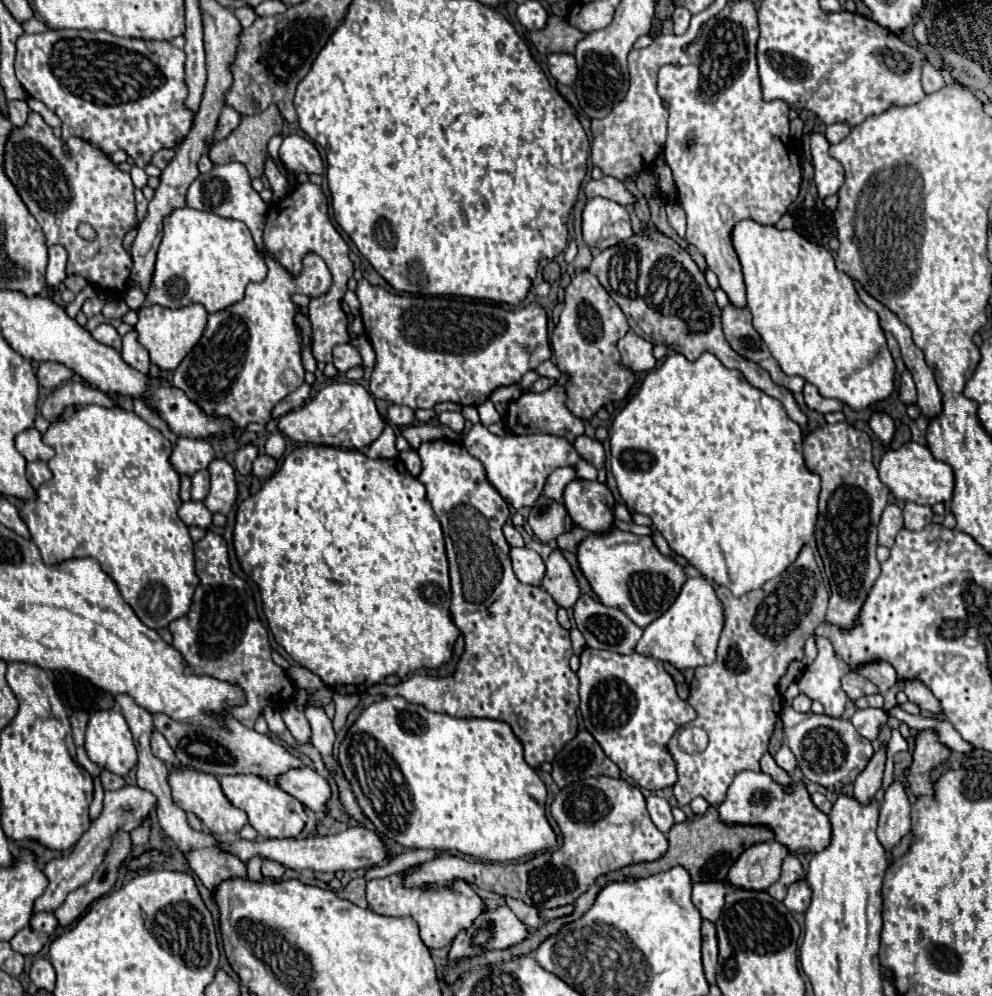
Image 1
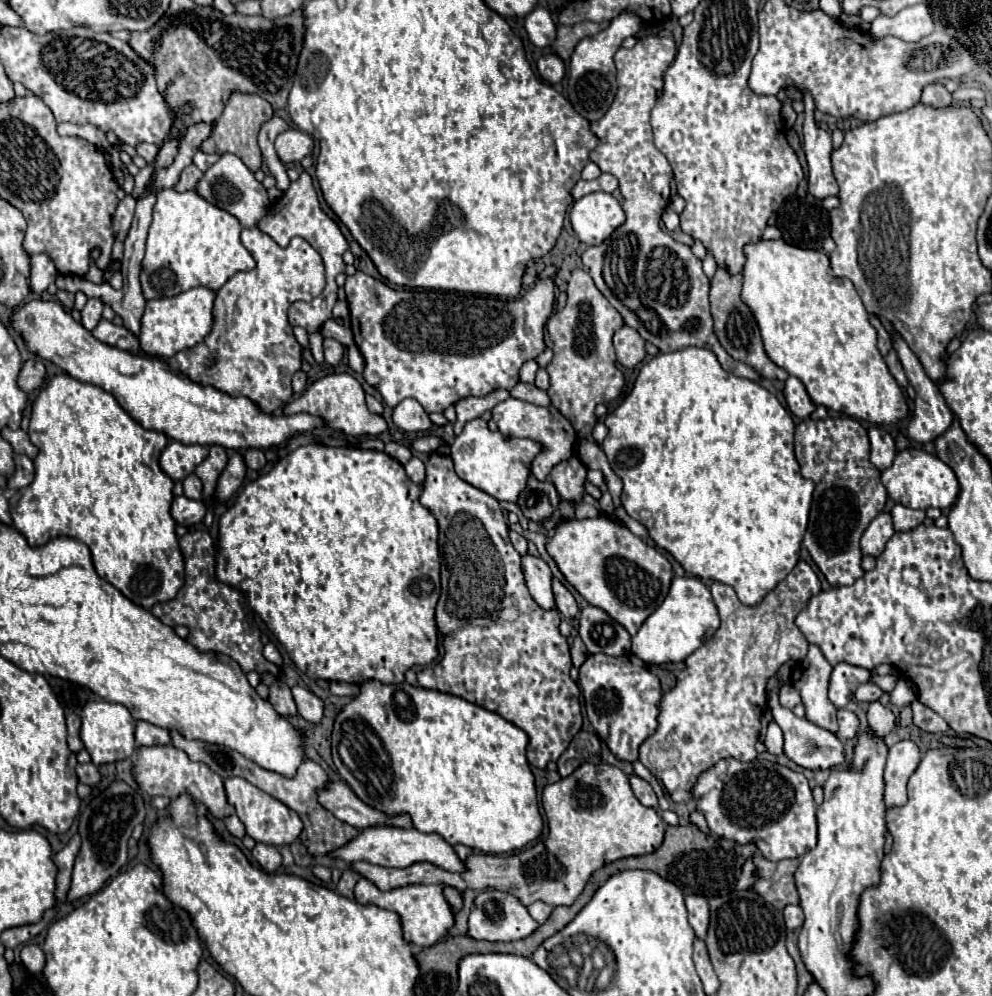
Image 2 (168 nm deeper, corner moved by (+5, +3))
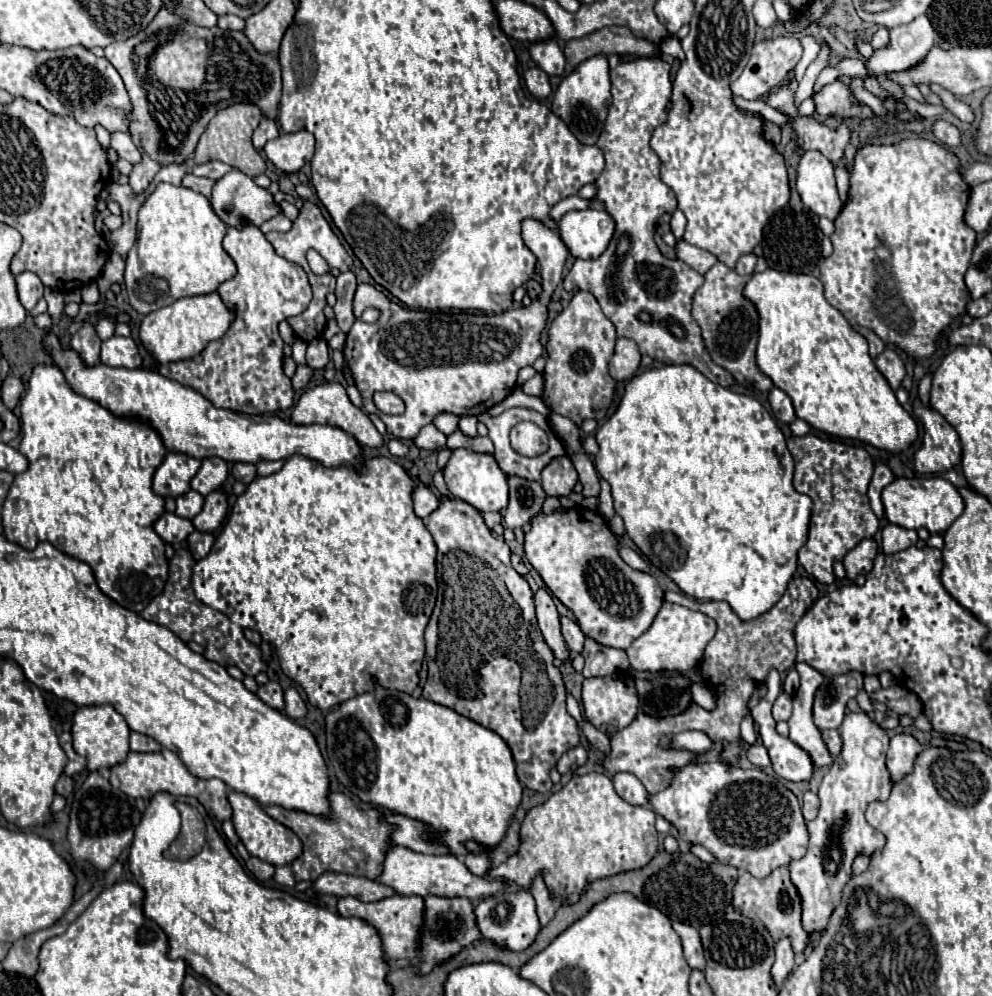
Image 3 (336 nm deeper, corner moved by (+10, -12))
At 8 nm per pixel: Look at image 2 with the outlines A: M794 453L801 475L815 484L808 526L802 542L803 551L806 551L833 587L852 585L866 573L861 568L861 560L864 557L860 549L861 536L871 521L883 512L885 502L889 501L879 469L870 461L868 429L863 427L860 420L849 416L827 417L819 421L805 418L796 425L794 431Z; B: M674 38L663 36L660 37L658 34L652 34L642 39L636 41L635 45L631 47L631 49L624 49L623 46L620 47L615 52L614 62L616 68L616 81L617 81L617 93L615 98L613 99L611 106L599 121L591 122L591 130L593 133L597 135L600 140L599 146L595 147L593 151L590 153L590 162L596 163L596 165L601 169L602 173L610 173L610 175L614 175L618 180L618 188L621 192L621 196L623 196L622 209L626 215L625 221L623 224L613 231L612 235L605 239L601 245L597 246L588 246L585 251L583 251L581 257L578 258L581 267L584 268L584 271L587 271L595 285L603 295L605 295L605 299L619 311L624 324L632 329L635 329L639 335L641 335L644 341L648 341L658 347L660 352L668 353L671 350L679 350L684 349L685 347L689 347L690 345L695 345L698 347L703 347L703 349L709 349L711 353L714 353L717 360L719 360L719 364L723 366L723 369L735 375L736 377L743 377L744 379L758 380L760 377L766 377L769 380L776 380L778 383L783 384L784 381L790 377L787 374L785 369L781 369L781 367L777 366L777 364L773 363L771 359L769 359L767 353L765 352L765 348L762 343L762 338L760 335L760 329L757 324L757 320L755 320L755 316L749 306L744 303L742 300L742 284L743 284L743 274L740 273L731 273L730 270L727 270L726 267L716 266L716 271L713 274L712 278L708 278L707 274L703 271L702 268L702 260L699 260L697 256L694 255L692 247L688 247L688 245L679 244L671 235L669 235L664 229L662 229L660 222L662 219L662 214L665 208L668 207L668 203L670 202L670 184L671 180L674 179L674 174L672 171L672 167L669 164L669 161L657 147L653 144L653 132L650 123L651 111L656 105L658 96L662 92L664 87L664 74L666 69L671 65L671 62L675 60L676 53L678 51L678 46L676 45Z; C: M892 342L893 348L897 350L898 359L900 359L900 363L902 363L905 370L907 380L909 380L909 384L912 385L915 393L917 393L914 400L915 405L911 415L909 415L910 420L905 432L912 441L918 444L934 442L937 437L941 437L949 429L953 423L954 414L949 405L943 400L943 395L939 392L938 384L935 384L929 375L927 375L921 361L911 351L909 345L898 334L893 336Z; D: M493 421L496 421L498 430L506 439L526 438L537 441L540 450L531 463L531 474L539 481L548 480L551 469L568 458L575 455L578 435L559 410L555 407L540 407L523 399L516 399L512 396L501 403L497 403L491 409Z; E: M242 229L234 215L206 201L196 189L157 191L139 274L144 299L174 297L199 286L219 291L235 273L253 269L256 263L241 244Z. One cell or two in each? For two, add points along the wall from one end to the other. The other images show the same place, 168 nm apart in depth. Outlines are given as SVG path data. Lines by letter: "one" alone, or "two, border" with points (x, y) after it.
A: one
B: two, border (710, 278), (707, 295), (714, 335), (718, 342), (734, 358), (750, 366), (760, 376)
C: one
D: one
E: one

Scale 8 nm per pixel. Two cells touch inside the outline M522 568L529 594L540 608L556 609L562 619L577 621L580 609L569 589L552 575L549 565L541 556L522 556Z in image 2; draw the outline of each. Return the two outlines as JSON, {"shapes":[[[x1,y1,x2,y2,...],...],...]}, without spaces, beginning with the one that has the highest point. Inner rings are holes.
{"shapes":[[[522,556,522,568,529,594,540,608,546,610,556,609,552,589,552,575,549,565,541,556]],[[552,579,552,589,555,598,556,610,562,616,562,619,570,620,572,622,577,621,580,609,577,606,577,602,574,599,573,594,570,593,569,589,562,585,558,579]]]}

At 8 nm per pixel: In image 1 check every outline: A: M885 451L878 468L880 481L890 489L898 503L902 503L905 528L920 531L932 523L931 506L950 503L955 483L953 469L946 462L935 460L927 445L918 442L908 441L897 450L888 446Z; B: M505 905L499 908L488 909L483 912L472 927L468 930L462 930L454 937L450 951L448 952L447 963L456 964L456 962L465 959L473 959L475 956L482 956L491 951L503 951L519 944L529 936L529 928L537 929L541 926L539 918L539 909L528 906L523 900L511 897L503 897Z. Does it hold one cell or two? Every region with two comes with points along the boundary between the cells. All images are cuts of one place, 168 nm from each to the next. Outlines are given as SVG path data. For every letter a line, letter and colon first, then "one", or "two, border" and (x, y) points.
A: two, border (902, 504), (905, 501), (915, 501), (930, 507)
B: two, border (505, 904), (517, 917), (528, 929)

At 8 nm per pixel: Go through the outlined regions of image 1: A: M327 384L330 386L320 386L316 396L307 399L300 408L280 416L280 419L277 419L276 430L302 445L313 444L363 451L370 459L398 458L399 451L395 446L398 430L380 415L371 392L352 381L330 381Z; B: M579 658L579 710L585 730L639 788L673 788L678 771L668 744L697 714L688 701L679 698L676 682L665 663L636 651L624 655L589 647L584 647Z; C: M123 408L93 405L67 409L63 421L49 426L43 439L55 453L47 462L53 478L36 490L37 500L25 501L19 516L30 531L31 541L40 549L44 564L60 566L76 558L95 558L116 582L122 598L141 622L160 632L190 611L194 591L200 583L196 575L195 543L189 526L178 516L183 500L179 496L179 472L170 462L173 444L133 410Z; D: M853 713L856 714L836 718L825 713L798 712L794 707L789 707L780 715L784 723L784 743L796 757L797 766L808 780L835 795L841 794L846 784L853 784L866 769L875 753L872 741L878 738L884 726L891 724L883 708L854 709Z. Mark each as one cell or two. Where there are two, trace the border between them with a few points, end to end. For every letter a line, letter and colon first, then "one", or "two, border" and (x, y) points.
A: two, border (386, 422), (381, 432), (365, 451)
B: one
C: one
D: two, border (848, 716), (847, 718), (853, 727), (863, 737), (867, 737), (871, 741)

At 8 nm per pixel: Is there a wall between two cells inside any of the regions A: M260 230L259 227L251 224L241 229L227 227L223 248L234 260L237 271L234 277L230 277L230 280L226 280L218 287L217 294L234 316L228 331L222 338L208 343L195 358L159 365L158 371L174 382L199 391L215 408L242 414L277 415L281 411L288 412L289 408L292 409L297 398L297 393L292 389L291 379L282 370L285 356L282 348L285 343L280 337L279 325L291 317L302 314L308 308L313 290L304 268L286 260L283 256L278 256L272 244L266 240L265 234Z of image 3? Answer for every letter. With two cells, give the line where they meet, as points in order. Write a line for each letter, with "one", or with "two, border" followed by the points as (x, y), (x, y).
A: one

